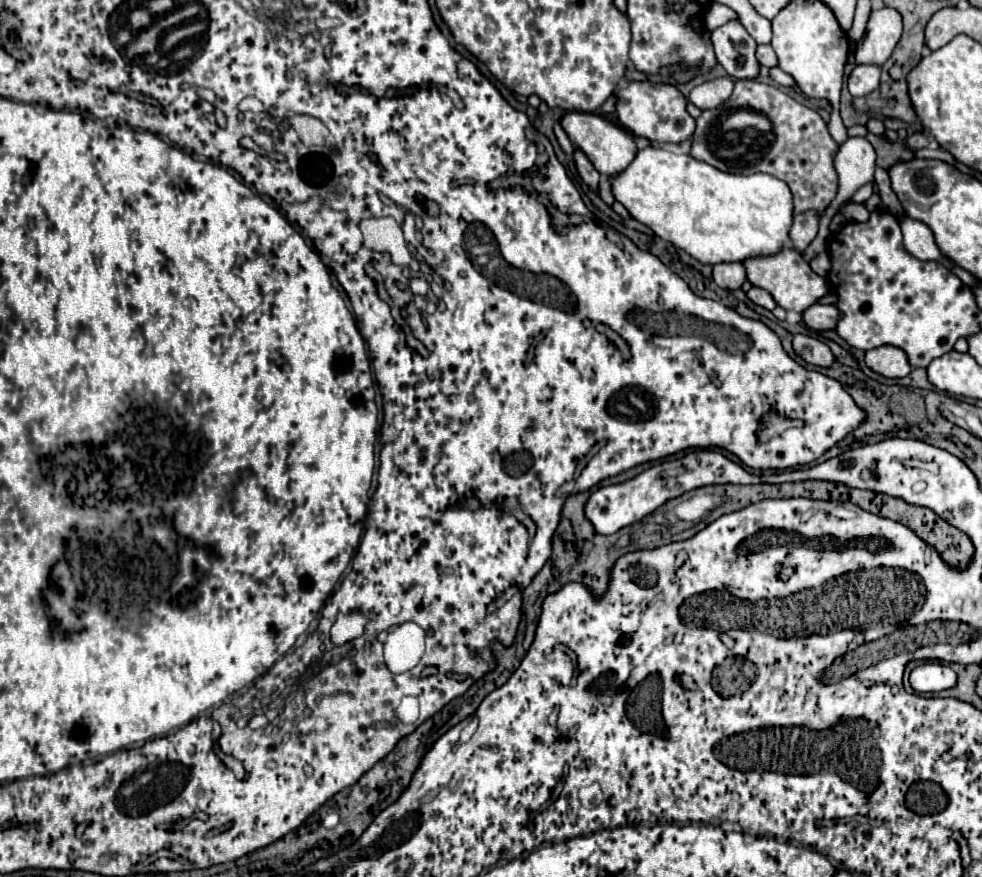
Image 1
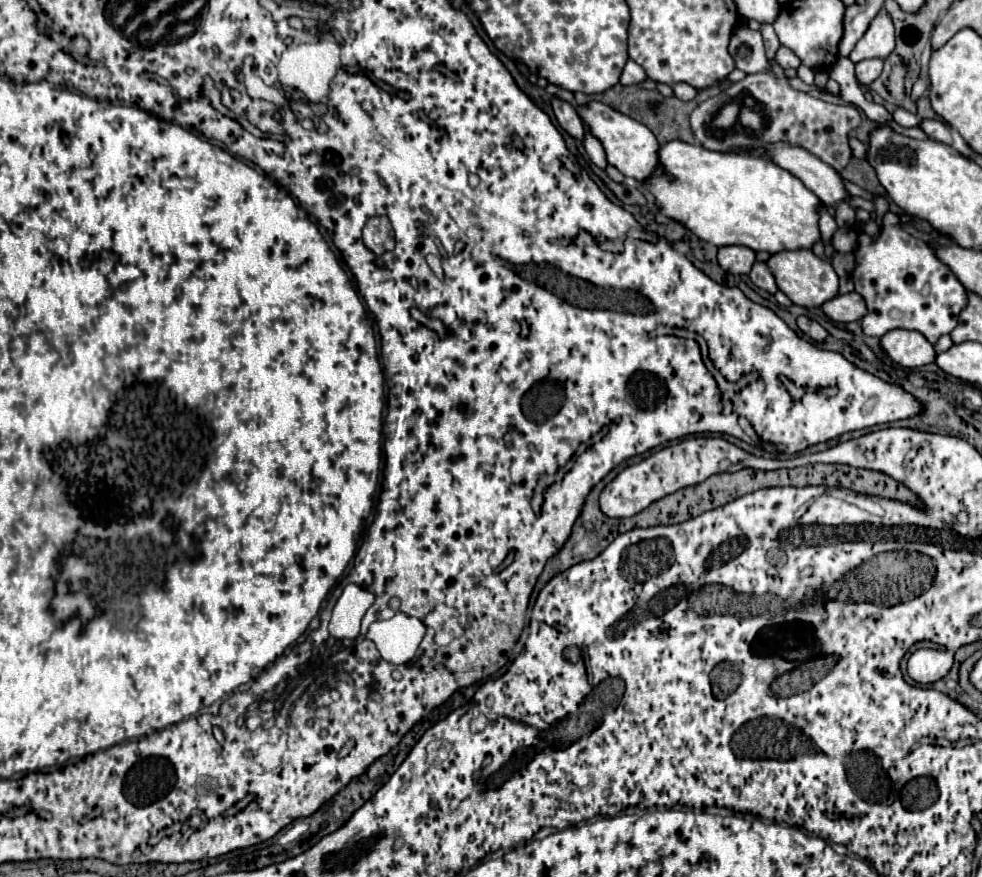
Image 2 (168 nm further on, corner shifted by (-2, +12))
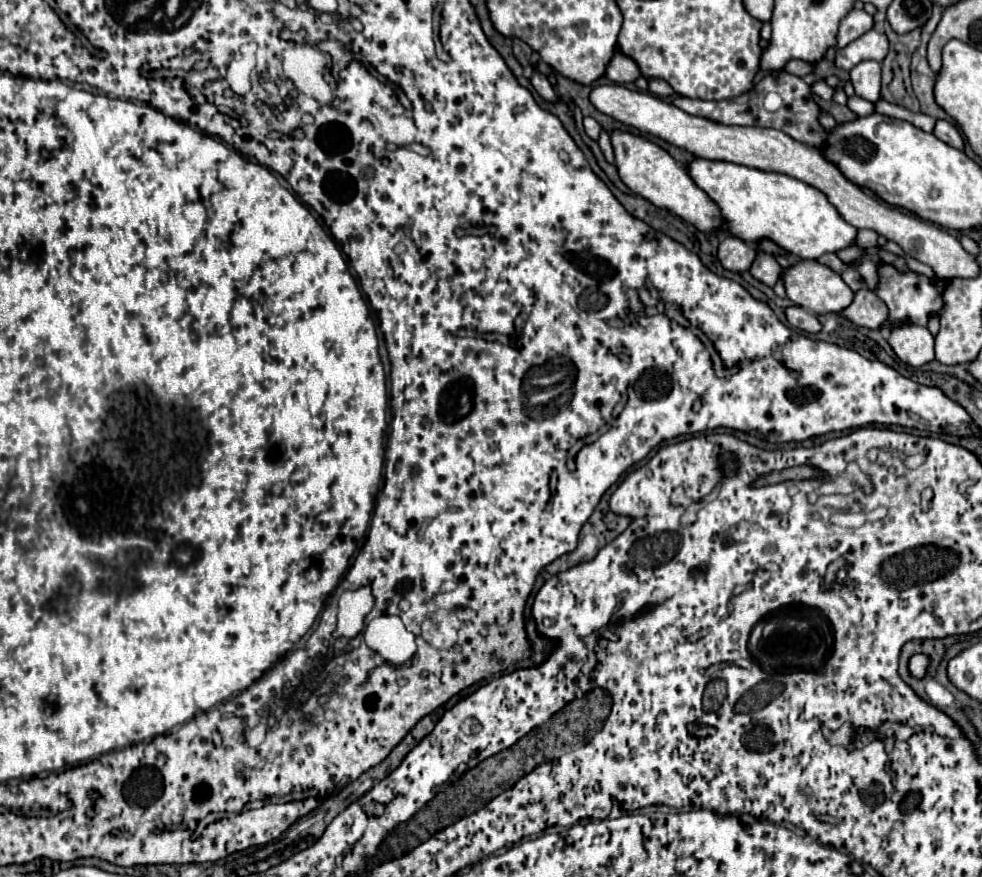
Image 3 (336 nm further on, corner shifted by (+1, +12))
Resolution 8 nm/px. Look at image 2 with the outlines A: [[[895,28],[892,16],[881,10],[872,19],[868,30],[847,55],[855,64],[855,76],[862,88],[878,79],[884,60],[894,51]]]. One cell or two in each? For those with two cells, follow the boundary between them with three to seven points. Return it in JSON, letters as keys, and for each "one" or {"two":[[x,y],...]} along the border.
{"A":{"two":[[883,60],[876,57],[864,58],[855,64]]}}

